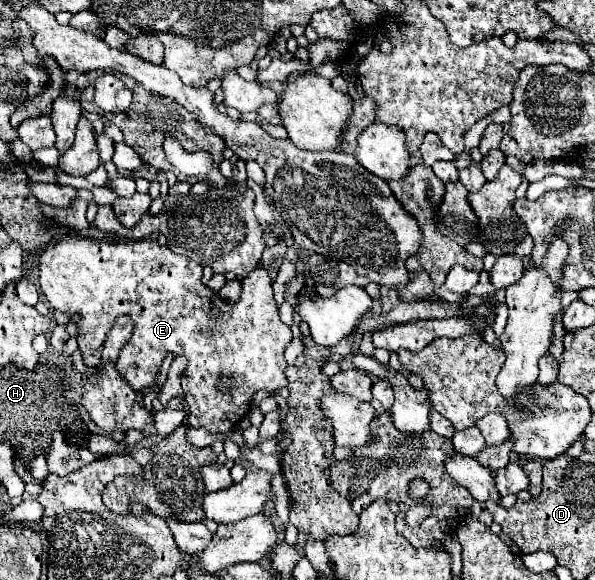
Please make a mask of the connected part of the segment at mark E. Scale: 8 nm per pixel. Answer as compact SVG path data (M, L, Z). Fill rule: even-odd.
M73 228L45 244L39 254L39 286L45 300L77 324L77 342L87 366L101 362L101 346L109 328L121 314L129 314L135 330L115 362L119 374L133 390L143 390L153 386L167 352L189 358L181 382L191 410L189 426L229 432L249 412L251 396L257 391L274 392L287 386L283 352L293 334L279 318L271 278L263 266L245 276L237 304L225 302L217 292L203 286L201 274L201 264L159 246L153 238L101 242L81 236ZM221 374L233 381L229 392L215 388Z

